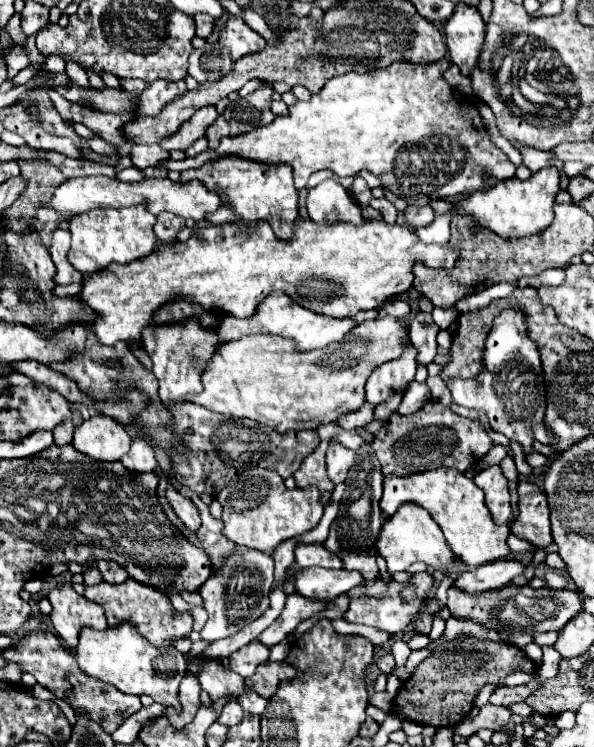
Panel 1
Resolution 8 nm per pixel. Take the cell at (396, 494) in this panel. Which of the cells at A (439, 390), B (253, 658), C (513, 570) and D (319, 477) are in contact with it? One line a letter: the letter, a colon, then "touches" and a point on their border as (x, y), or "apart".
A: apart
B: apart
C: touches (489, 563)
D: apart

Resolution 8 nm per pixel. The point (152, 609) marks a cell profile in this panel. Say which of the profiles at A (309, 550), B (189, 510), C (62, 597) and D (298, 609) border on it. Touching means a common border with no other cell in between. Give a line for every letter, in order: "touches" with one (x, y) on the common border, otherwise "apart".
A: apart
B: apart
C: touches (99, 605)
D: apart

